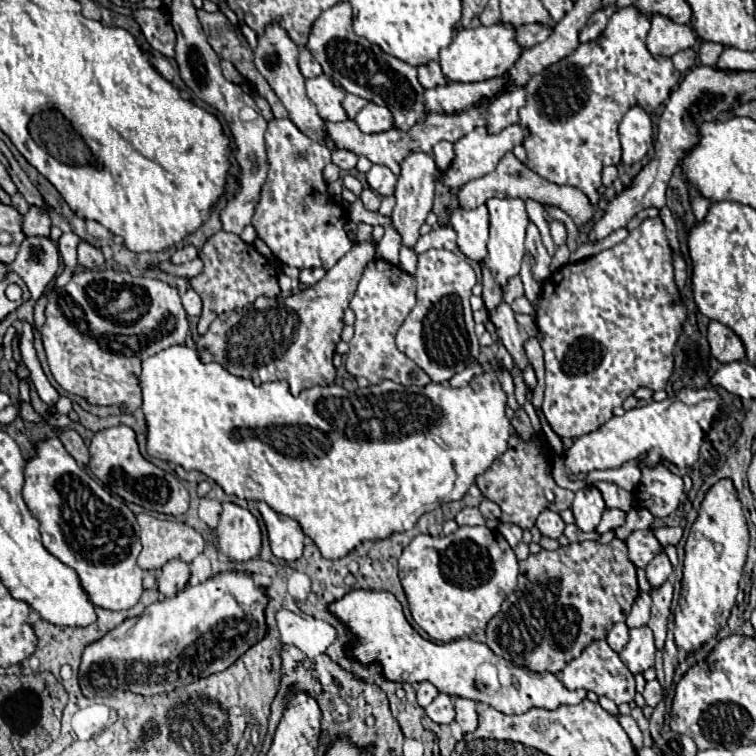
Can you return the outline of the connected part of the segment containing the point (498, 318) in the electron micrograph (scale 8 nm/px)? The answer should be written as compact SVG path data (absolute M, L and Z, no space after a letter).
M503 301L499 305L499 309L495 309L495 313L491 315L491 321L497 327L497 335L501 339L501 343L507 347L507 351L511 353L511 357L515 359L519 369L525 369L529 365L527 357L525 357L525 341L529 341L531 337L537 335L537 325L535 319L531 317L531 321L517 321L513 309Z

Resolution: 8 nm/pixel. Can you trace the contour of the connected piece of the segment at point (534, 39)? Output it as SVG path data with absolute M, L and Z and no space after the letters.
M529 23L529 25L517 27L515 39L519 41L519 45L521 45L523 49L529 49L529 47L533 47L533 45L537 45L537 43L543 43L543 41L551 35L551 31L553 31L553 27L549 27L549 25Z

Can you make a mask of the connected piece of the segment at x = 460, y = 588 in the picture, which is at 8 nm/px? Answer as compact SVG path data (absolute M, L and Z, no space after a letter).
M459 527L447 537L417 535L398 560L399 579L405 589L409 611L415 623L427 631L435 641L455 641L465 635L471 635L475 627L485 627L493 615L499 613L501 603L517 589L519 563L513 549L503 541L501 533L495 533L487 527Z

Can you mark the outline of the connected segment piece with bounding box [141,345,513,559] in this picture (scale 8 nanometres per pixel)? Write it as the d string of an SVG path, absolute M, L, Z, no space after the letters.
M175 345L153 357L147 357L143 361L141 389L143 389L143 413L145 413L147 429L149 429L147 453L151 457L181 465L185 471L193 471L193 469L201 471L209 479L213 479L227 495L237 495L247 501L265 501L277 513L295 519L301 525L303 533L315 541L315 545L327 559L345 557L349 551L353 551L363 541L385 539L393 533L413 529L413 525L417 523L417 519L423 513L433 511L443 503L461 499L467 493L467 489L475 483L475 477L485 473L491 467L491 463L507 449L507 439L513 429L509 419L505 417L507 397L505 397L495 373L483 373L483 375L475 377L467 387L459 387L459 389L455 389L451 385L435 385L435 383L429 383L427 387L415 387L415 385L403 387L393 381L383 381L381 385L369 385L365 389L359 389L359 397L357 397L357 393L345 391L339 385L311 387L294 397L285 381L263 383L261 387L257 387L249 379L231 375L219 363L201 363L195 349L189 349L185 345Z

